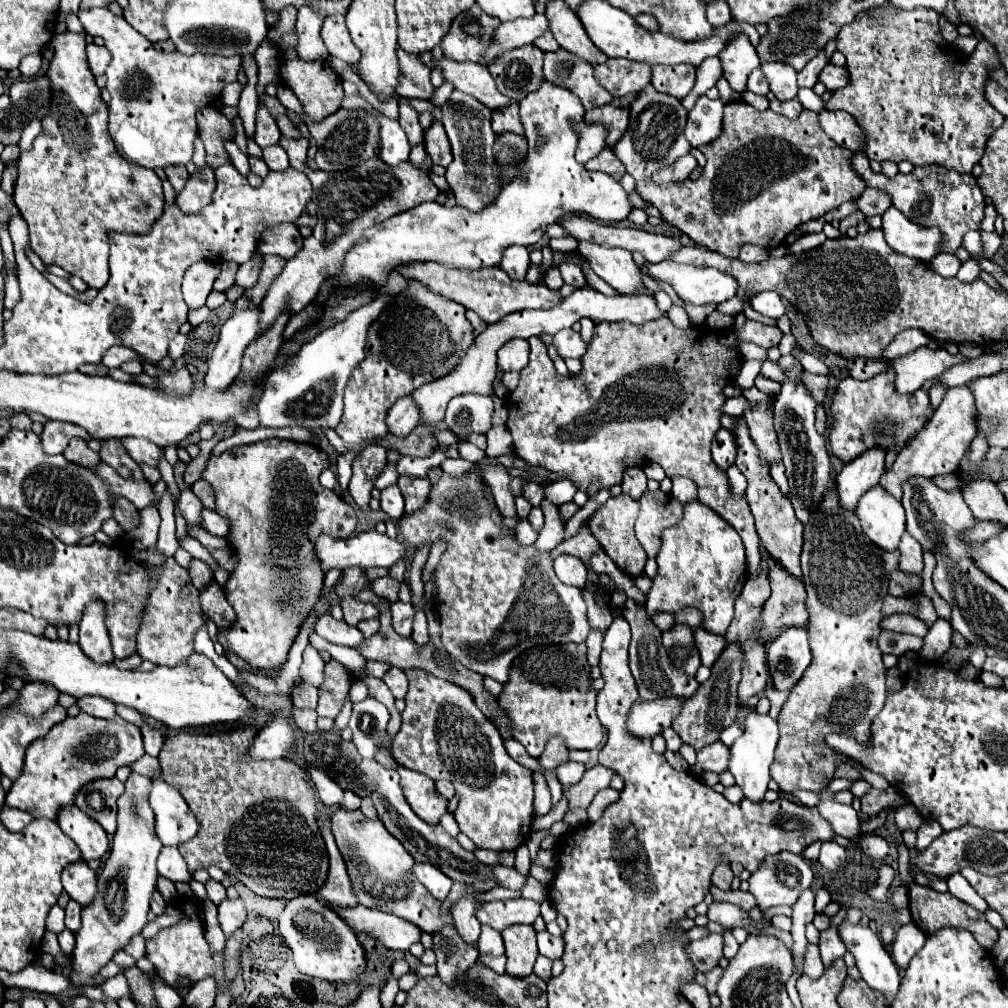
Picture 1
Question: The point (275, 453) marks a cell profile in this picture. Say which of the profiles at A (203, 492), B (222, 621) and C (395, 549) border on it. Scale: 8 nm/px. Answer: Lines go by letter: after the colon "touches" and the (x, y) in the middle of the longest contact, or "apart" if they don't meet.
A: touches (213, 491)
B: touches (233, 608)
C: touches (316, 540)

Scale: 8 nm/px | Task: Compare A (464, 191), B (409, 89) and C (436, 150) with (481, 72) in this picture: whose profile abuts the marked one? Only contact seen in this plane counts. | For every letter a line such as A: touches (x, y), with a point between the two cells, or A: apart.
A: touches (474, 98)
B: touches (424, 63)
C: apart

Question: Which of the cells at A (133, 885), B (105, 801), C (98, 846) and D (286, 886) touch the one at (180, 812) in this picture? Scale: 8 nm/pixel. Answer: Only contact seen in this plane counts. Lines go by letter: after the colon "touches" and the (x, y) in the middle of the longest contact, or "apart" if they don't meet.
A: touches (154, 816)
B: apart
C: apart
D: touches (188, 807)

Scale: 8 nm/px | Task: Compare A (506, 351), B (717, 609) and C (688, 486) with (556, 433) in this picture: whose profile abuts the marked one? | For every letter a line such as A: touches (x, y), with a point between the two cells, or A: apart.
A: touches (528, 356)
B: touches (732, 527)
C: touches (692, 481)

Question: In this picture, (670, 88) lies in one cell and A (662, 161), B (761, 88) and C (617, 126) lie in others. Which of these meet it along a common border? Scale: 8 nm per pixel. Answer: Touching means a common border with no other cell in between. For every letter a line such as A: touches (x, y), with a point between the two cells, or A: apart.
A: touches (664, 93)
B: apart
C: apart

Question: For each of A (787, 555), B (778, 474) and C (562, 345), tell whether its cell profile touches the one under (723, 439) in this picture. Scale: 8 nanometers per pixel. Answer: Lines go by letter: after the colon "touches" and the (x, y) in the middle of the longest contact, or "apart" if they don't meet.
A: touches (735, 447)
B: apart
C: apart

